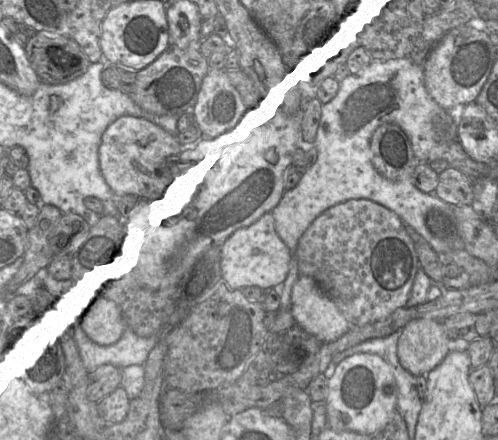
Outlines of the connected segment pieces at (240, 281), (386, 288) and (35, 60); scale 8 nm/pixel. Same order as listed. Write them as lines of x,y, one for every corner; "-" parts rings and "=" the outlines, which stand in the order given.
271,212
249,226
235,230
226,239
220,250
220,268
222,280
230,289
255,286
268,293
284,282
289,270
289,249
275,231
=
368,199
345,201
317,216
298,240
296,258
299,275
314,279
350,326
376,322
405,307
417,270
421,268
405,223
391,210
=
37,32
24,49
41,84
70,83
83,76
92,64
70,36

